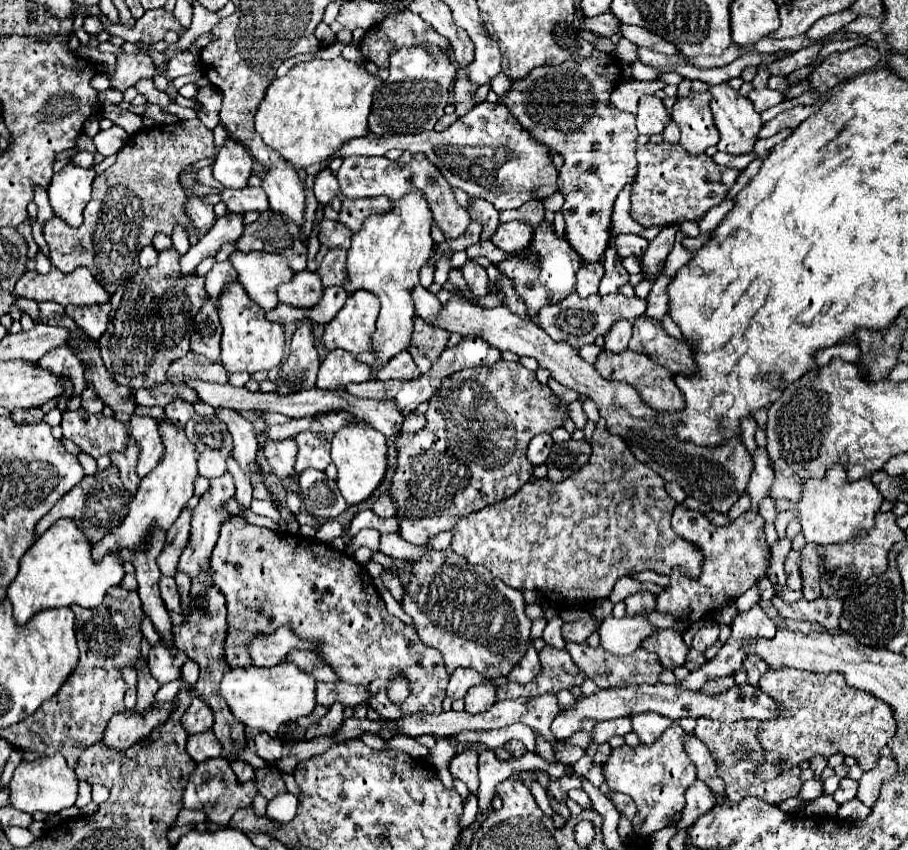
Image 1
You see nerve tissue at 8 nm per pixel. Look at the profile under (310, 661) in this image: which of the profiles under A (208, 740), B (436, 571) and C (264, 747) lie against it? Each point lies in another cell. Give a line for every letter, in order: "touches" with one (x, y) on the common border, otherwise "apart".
A: apart
B: apart
C: apart

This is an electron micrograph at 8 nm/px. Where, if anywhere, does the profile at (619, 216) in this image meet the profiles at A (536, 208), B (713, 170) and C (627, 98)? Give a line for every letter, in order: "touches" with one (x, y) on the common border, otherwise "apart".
A: apart
B: touches (636, 220)
C: apart

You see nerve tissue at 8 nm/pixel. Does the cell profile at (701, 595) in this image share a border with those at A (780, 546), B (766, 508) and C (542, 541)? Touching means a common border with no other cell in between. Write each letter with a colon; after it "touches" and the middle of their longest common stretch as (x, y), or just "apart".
A: touches (769, 555)
B: touches (761, 517)
C: touches (689, 542)

